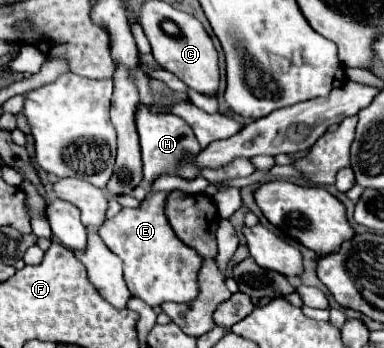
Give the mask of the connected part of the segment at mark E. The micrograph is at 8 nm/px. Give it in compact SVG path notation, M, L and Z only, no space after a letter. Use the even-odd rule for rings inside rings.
M167 191L149 193L139 209L121 209L99 229L103 243L123 261L125 283L131 295L143 299L151 307L165 301L189 303L199 293L197 273L203 259L193 249L183 245L179 237L175 237L163 211L167 197Z

